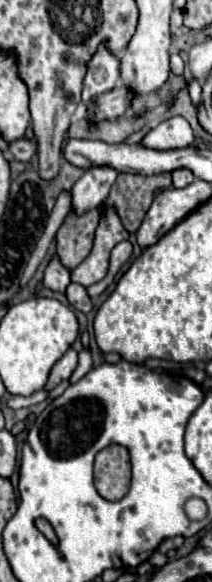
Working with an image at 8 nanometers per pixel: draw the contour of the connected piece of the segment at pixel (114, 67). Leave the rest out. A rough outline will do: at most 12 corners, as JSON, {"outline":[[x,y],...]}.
{"outline":[[104,47],[88,63],[82,103],[114,89],[120,61]]}

